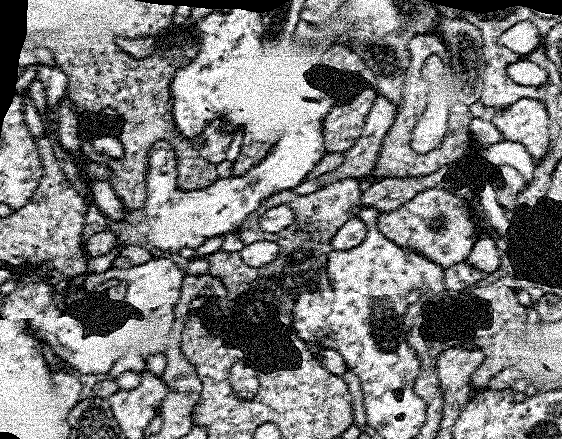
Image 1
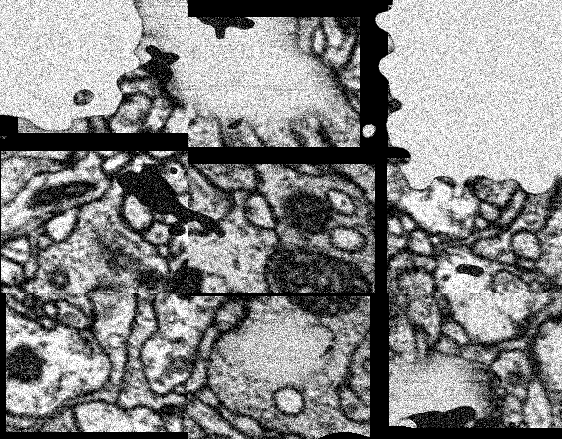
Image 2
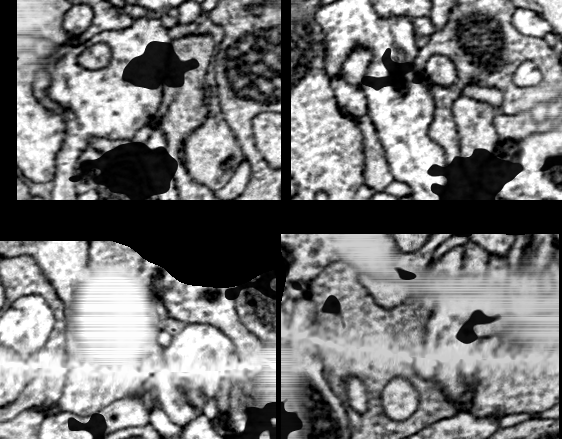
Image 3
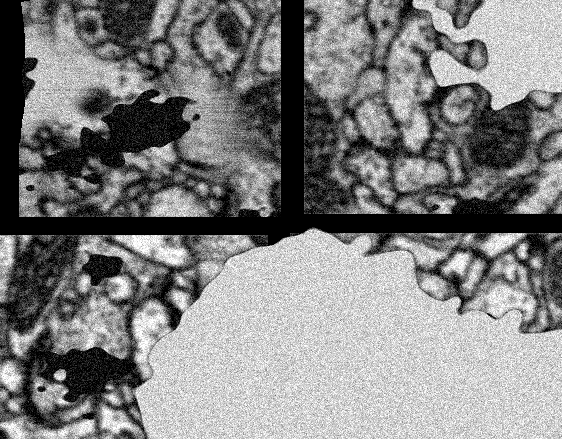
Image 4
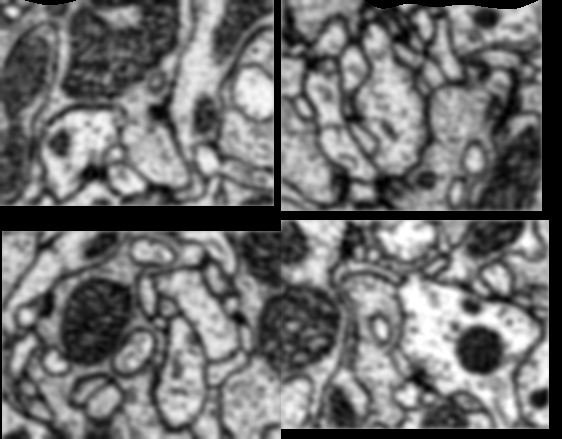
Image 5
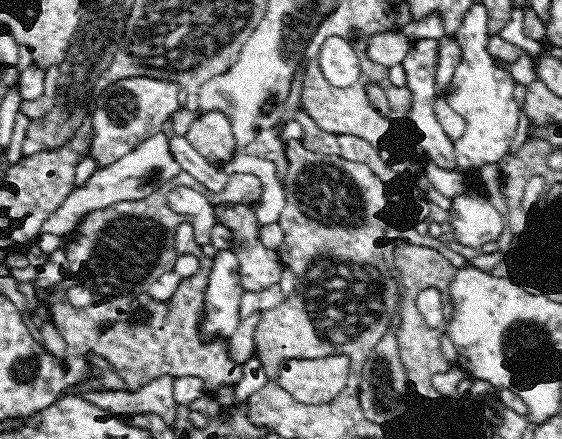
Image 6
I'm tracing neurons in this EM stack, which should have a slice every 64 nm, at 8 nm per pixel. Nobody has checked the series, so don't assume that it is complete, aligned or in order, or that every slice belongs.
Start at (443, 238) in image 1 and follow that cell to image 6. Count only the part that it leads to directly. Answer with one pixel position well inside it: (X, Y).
(259, 267)

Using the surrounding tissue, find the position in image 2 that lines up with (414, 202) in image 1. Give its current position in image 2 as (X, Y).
(202, 173)

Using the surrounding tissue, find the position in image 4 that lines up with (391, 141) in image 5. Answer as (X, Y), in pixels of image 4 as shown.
(151, 325)

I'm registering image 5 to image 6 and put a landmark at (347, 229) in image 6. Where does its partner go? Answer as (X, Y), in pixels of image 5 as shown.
(285, 261)

